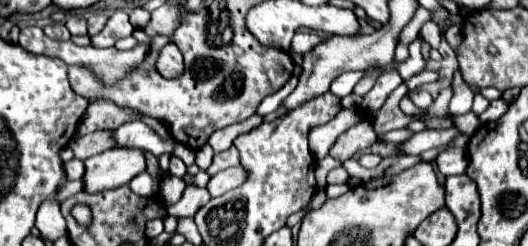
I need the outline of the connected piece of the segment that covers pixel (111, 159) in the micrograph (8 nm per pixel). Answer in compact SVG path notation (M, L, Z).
M113 148L85 160L83 190L87 194L99 194L129 184L137 174L145 170L145 158L141 148Z

